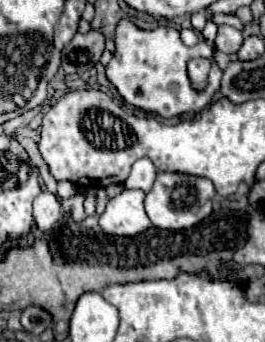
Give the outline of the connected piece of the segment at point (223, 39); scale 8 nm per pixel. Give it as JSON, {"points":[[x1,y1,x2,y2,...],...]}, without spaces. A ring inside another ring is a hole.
{"points":[[220,25,218,27,218,37,216,37,216,49,224,53,236,53,244,41,242,31,230,25]]}

